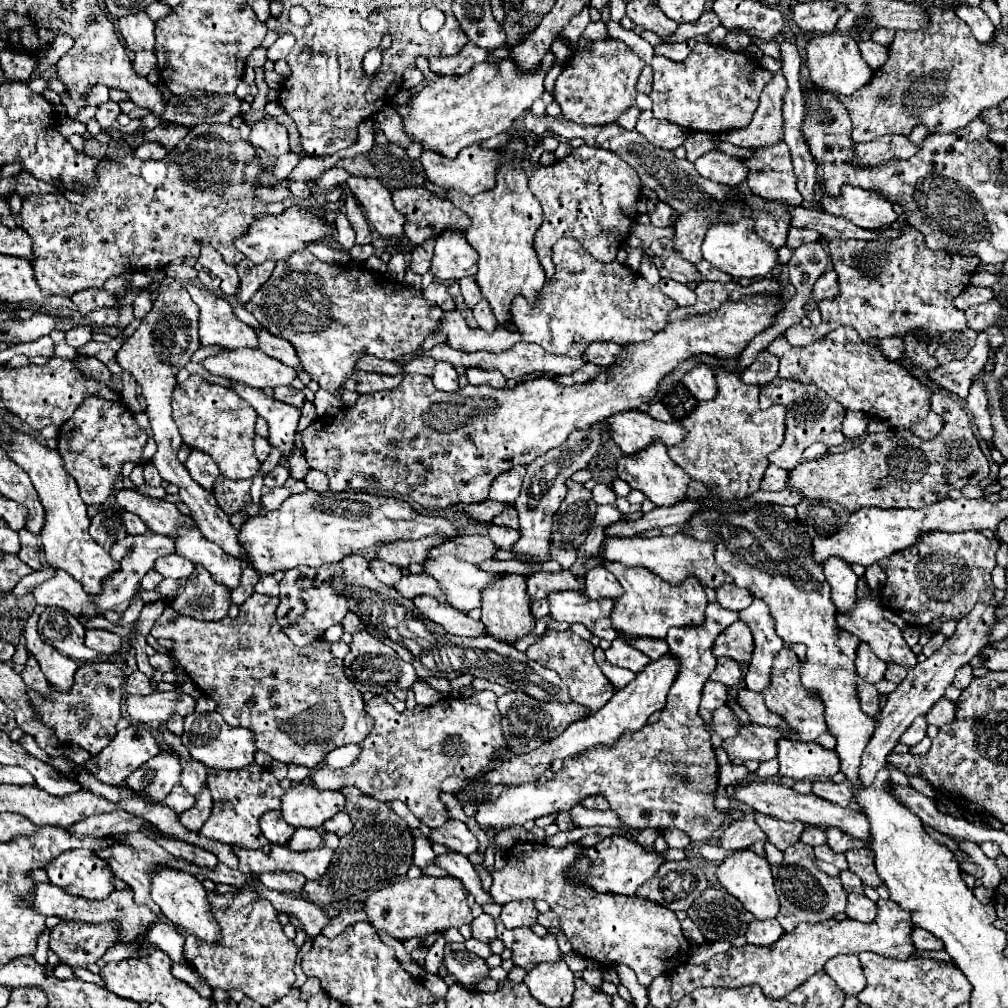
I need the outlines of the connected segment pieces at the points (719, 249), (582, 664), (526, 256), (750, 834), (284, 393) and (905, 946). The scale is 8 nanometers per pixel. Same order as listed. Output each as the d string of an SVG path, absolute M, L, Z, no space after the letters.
M742 218L736 224L714 224L702 242L702 254L704 260L734 278L764 278L780 266L778 250L764 244L764 240L754 232L754 220L750 218Z
M547 630L538 642L526 650L530 660L542 664L544 668L556 670L562 680L574 680L574 702L590 708L590 712L596 712L612 698L614 686L610 684L610 680L602 674L602 670L594 662L592 652L594 652L594 646L570 630Z
M512 136L508 146L502 148L502 154L504 154L506 166L498 170L496 188L486 190L472 198L458 194L455 190L447 190L447 193L448 200L456 208L466 212L472 222L466 232L466 240L480 256L478 272L474 278L476 278L476 284L480 286L484 300L488 300L500 326L506 324L510 330L516 330L512 328L512 322L510 322L510 306L512 306L514 296L520 294L528 302L536 302L538 292L546 280L546 274L532 246L534 234L542 224L542 208L538 200L532 196L528 188L528 176L524 174L526 142Z
M746 812L742 816L742 820L732 822L722 832L722 838L718 840L718 846L724 848L724 850L742 850L742 848L748 848L750 844L754 844L758 840L766 840L766 834L762 832L762 828L756 826L754 812Z
M280 386L280 388L276 388L274 390L274 398L280 400L280 402L286 402L290 406L296 406L296 408L304 406L304 392L296 390L292 386Z
M879 899L876 918L870 924L862 924L856 920L824 920L820 924L798 924L792 932L782 934L782 938L768 946L756 948L748 944L746 948L732 948L724 954L710 958L706 964L694 966L684 963L672 972L672 1000L680 1000L684 994L700 988L700 986L724 986L724 988L740 988L746 984L758 984L768 998L782 998L794 988L798 988L808 976L820 972L824 964L838 954L860 954L860 952L876 952L886 958L908 960L914 956L916 948L912 944L912 916L904 912L896 902L890 899Z

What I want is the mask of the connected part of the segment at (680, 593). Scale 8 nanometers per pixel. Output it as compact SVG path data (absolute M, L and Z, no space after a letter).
M606 564L606 568L618 578L624 588L624 594L614 600L614 610L610 618L612 626L626 638L664 638L670 626L704 622L704 608L708 606L708 600L696 576L690 576L688 580L684 580L684 584L672 586L660 580L660 576L648 572L646 568L628 568L622 564Z

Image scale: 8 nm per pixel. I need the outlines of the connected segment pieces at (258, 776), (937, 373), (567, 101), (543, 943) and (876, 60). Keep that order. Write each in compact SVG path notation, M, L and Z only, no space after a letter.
M250 764L248 768L238 768L238 770L208 770L208 788L212 792L214 806L210 818L200 828L200 836L230 846L270 852L271 844L263 836L258 826L258 818L268 810L280 810L282 804L280 800L284 796L284 788L272 776L272 772L258 764Z
M980 332L976 346L964 360L952 360L944 366L938 366L932 372L928 372L928 376L942 388L958 394L960 398L966 398L968 388L974 376L984 368L986 358L988 358L988 334Z
M614 38L596 40L588 48L578 48L554 82L552 96L562 108L562 118L582 126L616 122L636 100L634 86L642 68L644 62L624 42Z
M496 903L483 906L483 911L494 919L498 938L504 942L506 948L512 950L512 962L516 966L530 972L540 962L560 962L562 960L562 952L552 934L546 934L544 938L540 938L530 928L508 930L504 928L500 919L501 909L502 906Z
M866 40L866 42L860 42L860 52L863 60L870 64L871 68L880 68L888 56L888 48L886 46L880 46L872 40Z

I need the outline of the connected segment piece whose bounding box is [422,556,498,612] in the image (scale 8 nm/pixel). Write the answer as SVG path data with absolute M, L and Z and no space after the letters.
M454 556L428 558L422 566L424 572L440 584L446 596L446 604L458 612L480 608L484 586L490 580L498 578L498 574L482 572L478 566L458 560Z

